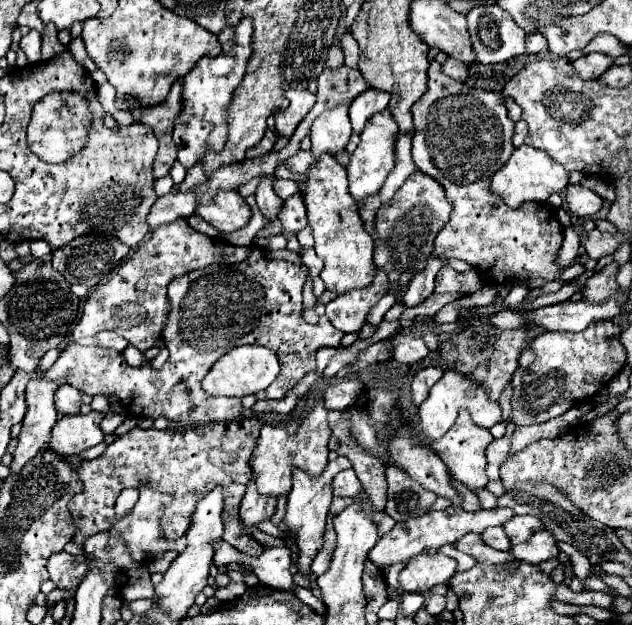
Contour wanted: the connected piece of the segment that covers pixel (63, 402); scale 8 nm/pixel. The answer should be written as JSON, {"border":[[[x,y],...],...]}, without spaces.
{"border":[[[63,384],[57,392],[55,392],[55,404],[57,404],[57,410],[61,414],[79,414],[81,406],[83,406],[83,400],[81,400],[81,390],[69,386],[69,384]]]}

